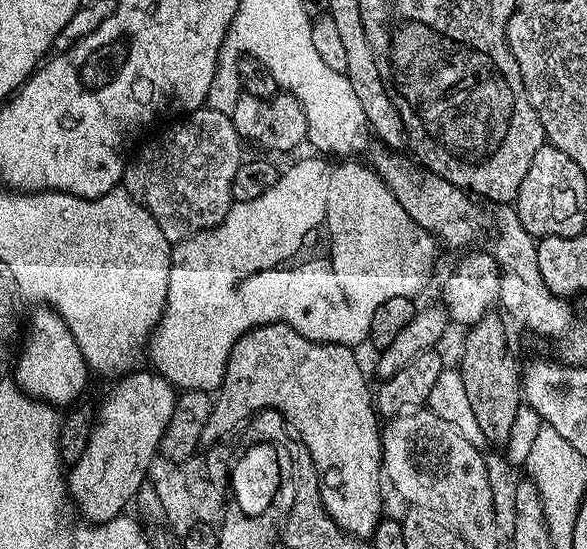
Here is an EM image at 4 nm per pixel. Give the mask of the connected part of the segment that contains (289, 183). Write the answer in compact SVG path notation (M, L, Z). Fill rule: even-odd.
M325 157L317 158L321 159L299 160L286 175L285 172L278 174L277 183L271 185L271 189L267 189L263 197L255 197L255 201L233 203L220 225L211 227L208 231L200 231L198 235L192 235L190 239L185 239L172 248L165 311L161 314L157 328L149 336L147 356L154 363L150 364L157 374L162 375L175 389L216 392L225 376L227 361L235 341L239 341L239 337L243 337L251 328L262 327L268 323L286 323L288 327L295 329L295 333L316 343L338 343L344 347L360 348L360 343L364 344L368 340L371 316L375 314L375 309L379 309L379 305L383 305L383 301L391 301L391 297L413 299L428 285L429 278L433 275L433 262L437 259L438 240L407 215L372 166L364 163L364 167L361 163L353 163L357 161L333 162Z

